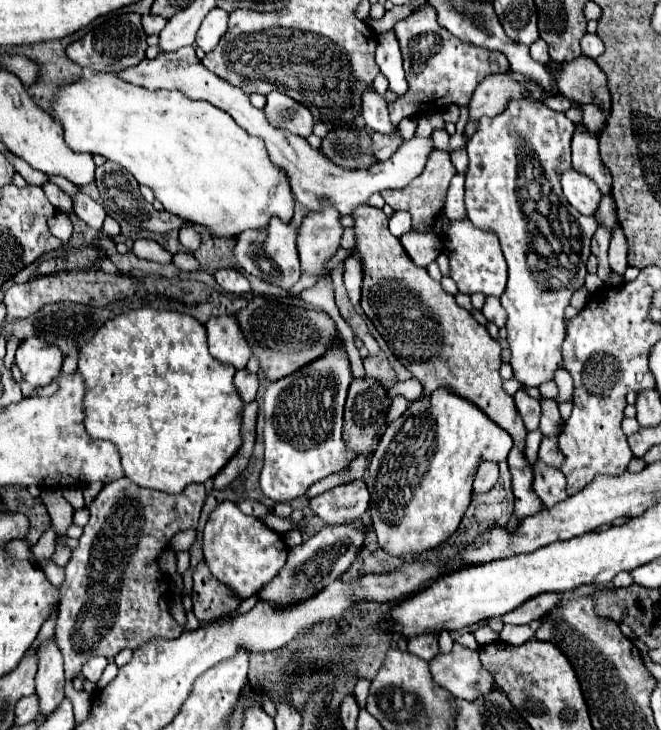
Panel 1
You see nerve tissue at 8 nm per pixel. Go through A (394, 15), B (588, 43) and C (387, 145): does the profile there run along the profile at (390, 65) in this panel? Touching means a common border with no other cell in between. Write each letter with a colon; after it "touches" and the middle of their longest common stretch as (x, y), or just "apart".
A: touches (385, 31)
B: apart
C: apart

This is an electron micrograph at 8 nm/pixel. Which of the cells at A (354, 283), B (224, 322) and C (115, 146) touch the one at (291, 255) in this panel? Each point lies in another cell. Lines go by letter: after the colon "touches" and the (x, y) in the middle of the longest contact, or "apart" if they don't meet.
A: apart
B: apart
C: touches (266, 226)

